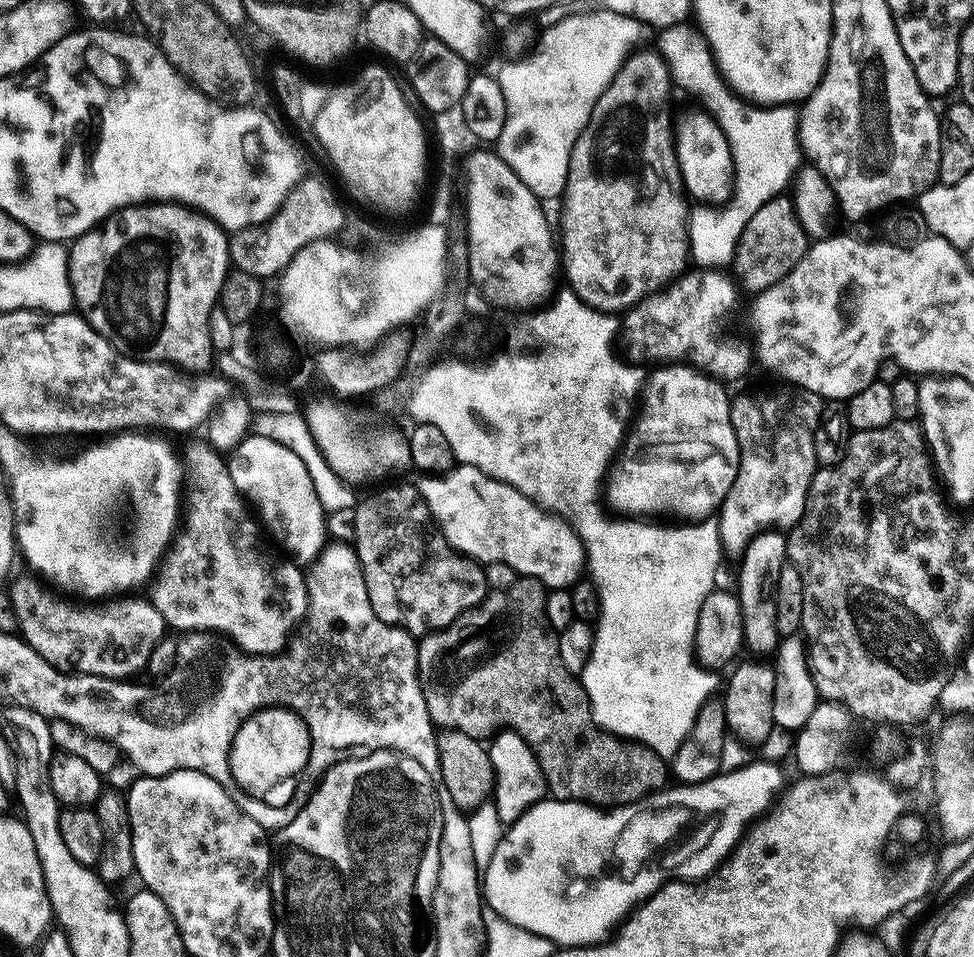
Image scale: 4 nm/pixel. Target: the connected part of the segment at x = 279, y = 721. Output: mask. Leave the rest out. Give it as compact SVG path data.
M281 708L262 711L261 714L258 714L256 720L253 720L240 732L237 745L241 750L256 748L256 756L250 757L247 764L246 761L244 764L245 780L253 793L268 795L275 793L274 790L279 786L280 781L295 781L297 779L295 776L303 768L307 769L310 764L312 742L309 725L297 713L284 711Z

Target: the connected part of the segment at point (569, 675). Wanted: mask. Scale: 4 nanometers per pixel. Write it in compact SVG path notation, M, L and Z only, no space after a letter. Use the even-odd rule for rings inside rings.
M520 578L515 581L513 588L505 592L489 591L488 597L476 609L464 613L451 626L441 629L439 632L429 633L418 644L418 670L420 671L420 685L422 694L426 698L426 710L430 714L433 725L440 728L457 728L462 734L470 734L477 738L488 738L493 734L507 730L517 732L519 736L530 746L530 750L536 756L538 766L544 775L547 791L558 800L577 800L578 803L593 804L597 808L611 810L624 804L639 804L647 801L648 797L661 791L668 780L669 765L665 757L659 756L657 752L643 747L635 742L626 740L604 732L597 728L595 720L592 719L592 707L588 701L588 695L583 683L571 672L562 666L562 654L558 654L558 636L548 625L546 618L546 602L544 597L546 589L543 584L534 580Z

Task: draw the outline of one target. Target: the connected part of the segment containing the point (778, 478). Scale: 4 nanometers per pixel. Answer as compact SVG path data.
M793 387L788 391L792 392L760 392L757 396L731 397L730 418L734 434L738 438L740 465L734 478L734 486L730 486L730 494L726 494L718 509L718 535L720 543L728 552L743 553L744 547L753 543L763 528L772 528L777 524L783 530L788 530L798 522L798 518L802 518L808 487L818 467L814 442L816 431L826 412L826 404L818 394L808 392L805 388Z

